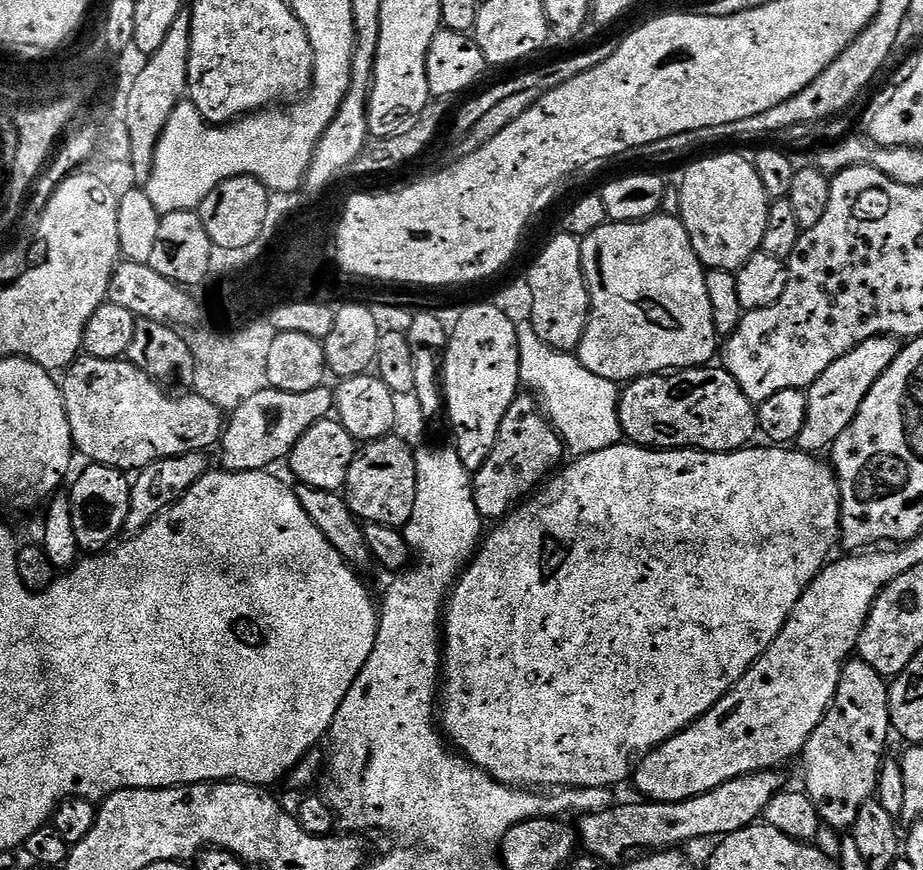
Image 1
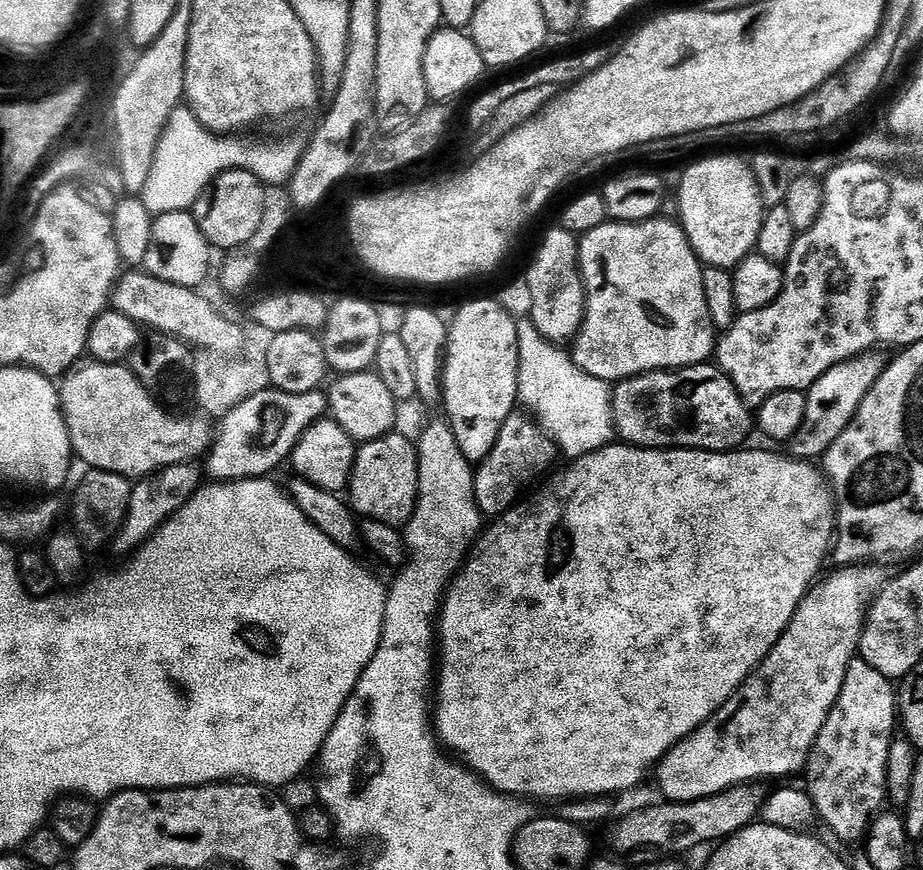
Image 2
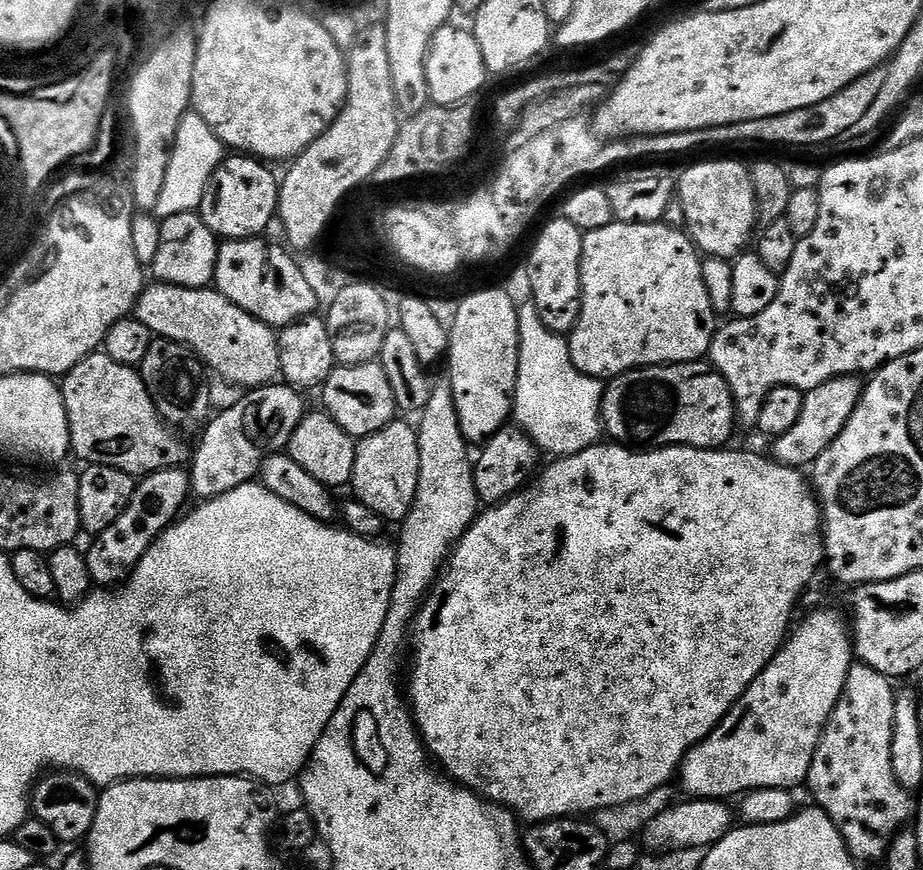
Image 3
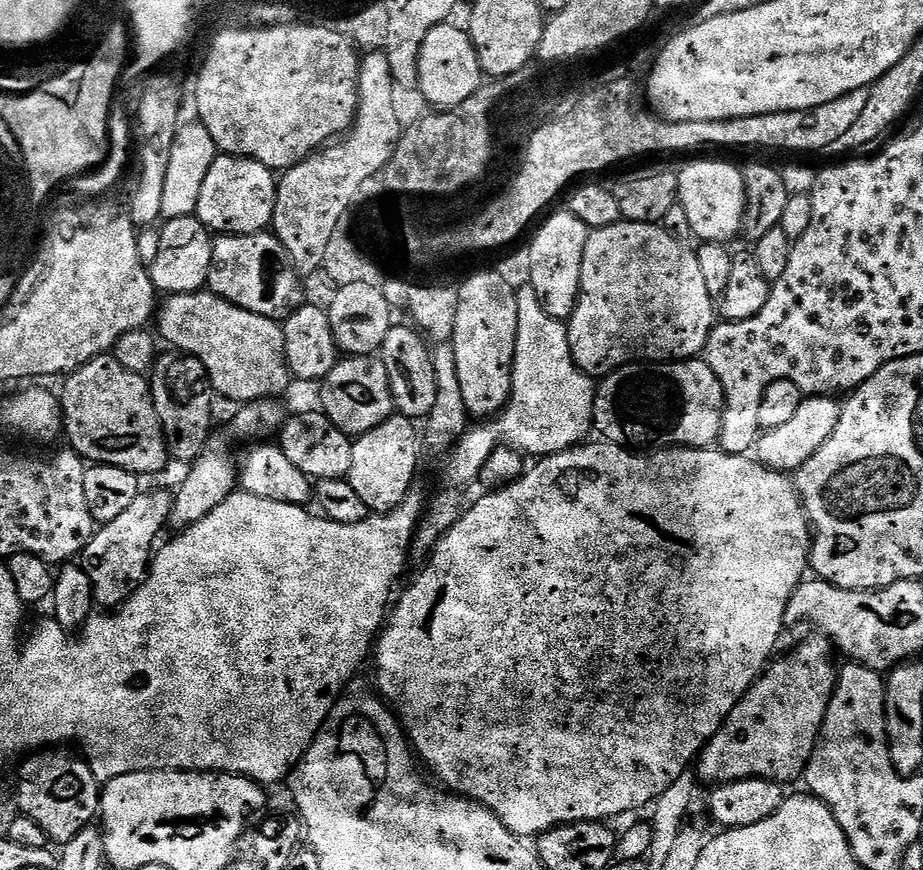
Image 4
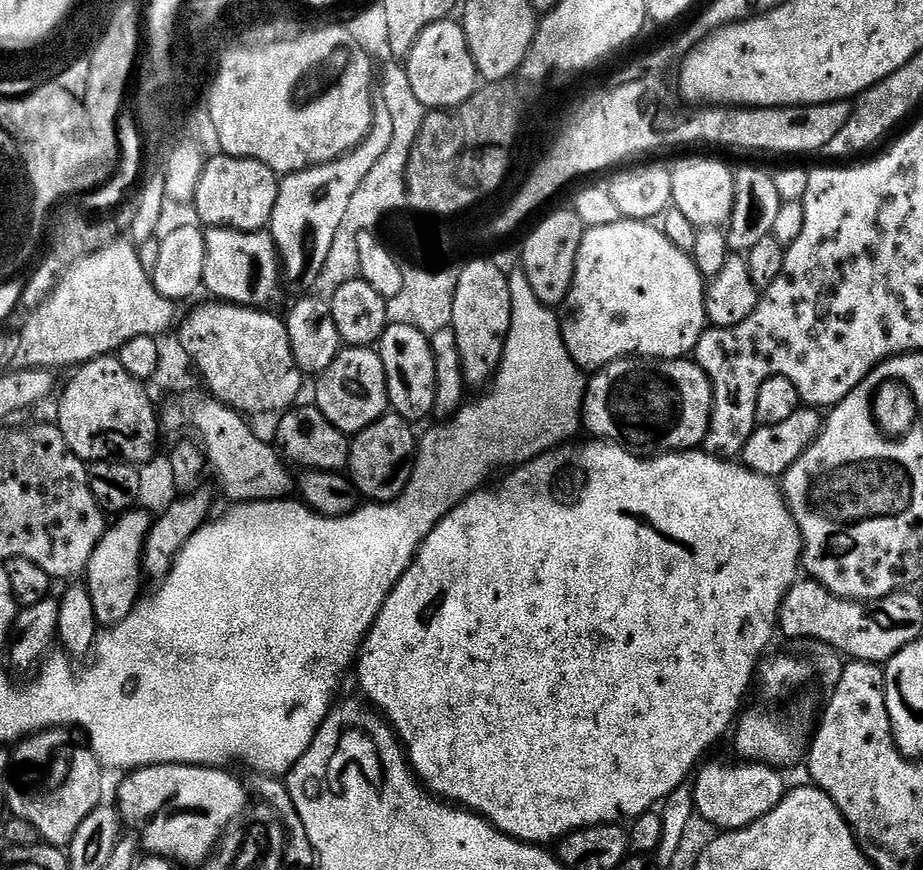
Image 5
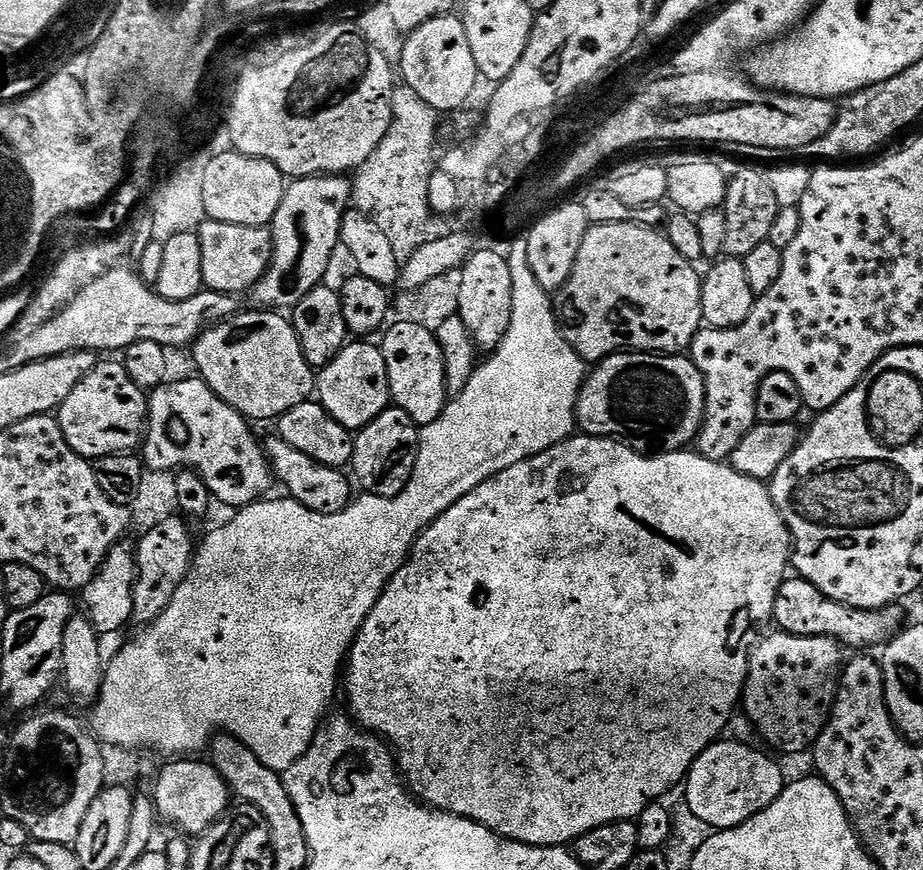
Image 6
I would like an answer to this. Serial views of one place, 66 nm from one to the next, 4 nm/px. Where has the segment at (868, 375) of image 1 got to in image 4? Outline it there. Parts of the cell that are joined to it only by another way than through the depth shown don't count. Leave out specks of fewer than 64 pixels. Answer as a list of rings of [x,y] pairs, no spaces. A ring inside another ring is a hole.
[[[805,395],[802,406],[798,406],[798,411],[783,426],[774,426],[761,431],[760,439],[757,440],[754,449],[754,458],[762,466],[775,472],[796,473],[802,465],[810,462],[810,458],[814,458],[814,454],[818,454],[822,442],[826,442],[826,438],[834,434],[834,426],[838,426],[841,407],[841,401],[835,395]]]

